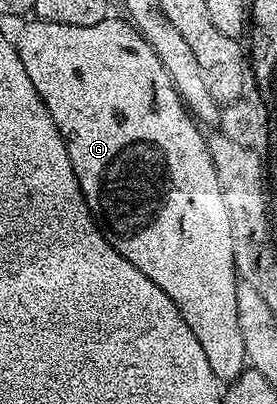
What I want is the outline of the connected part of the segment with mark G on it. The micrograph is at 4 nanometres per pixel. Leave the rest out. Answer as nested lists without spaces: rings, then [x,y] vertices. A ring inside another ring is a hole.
[[[108,17],[97,25],[70,27],[53,21],[32,18],[19,31],[19,56],[33,89],[45,101],[53,125],[69,149],[73,173],[81,185],[81,193],[89,205],[109,245],[121,253],[157,289],[165,289],[177,305],[185,325],[193,329],[193,337],[209,361],[209,369],[220,381],[230,381],[248,366],[245,341],[241,341],[241,325],[237,322],[237,278],[231,259],[231,231],[227,227],[228,208],[223,207],[211,159],[203,151],[199,139],[200,124],[177,93],[165,65],[130,22]]]

